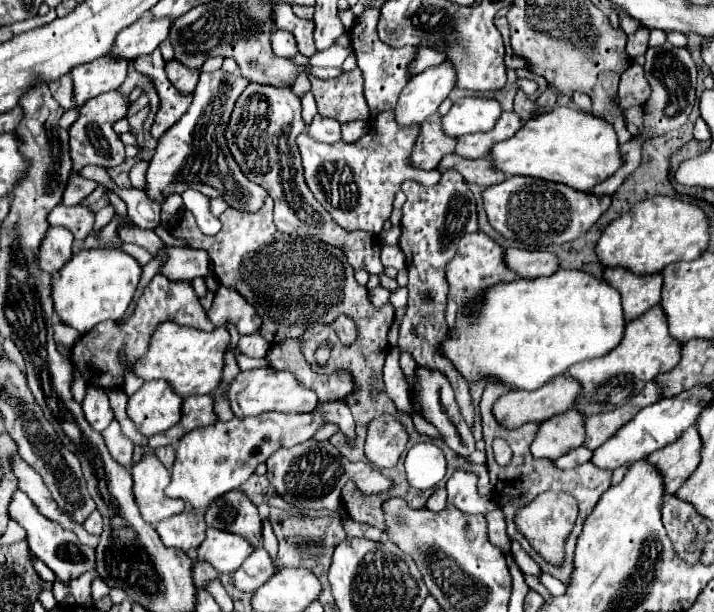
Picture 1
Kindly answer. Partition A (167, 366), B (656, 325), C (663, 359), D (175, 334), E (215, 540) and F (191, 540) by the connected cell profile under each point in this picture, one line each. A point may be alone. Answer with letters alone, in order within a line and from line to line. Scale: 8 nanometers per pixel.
A D
B C
E
F

